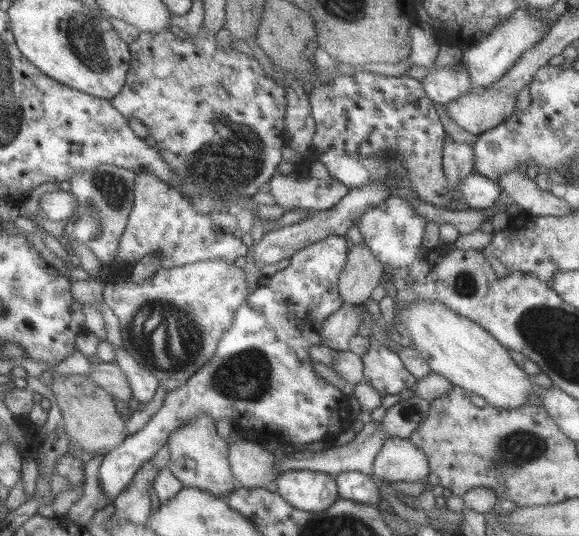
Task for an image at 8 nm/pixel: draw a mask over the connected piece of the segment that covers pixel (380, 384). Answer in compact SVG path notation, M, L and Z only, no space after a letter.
M368 338L368 346L369 349L362 356L363 380L382 398L385 395L409 393L417 379L406 371L401 360L376 339Z

